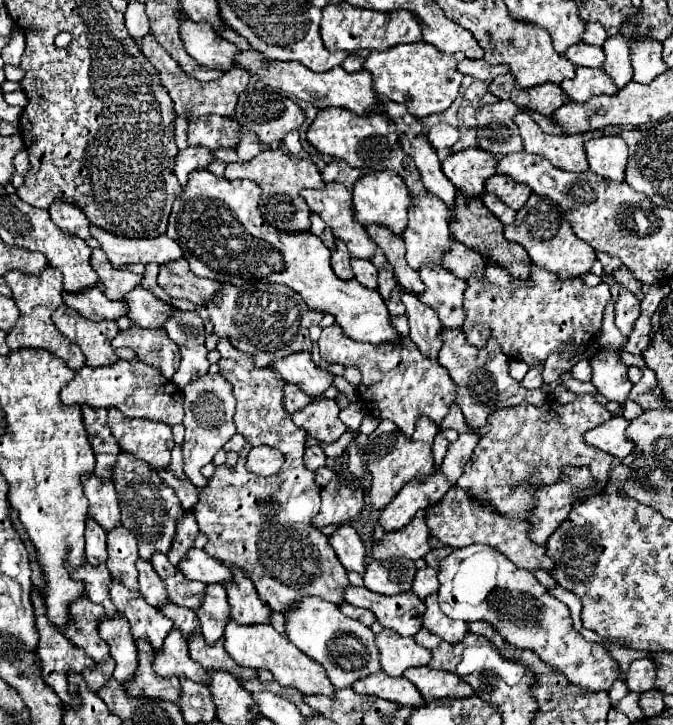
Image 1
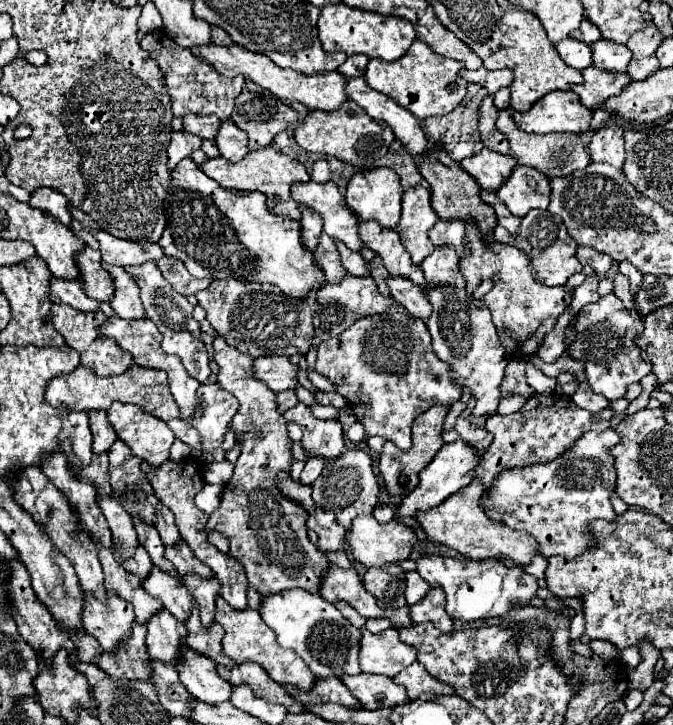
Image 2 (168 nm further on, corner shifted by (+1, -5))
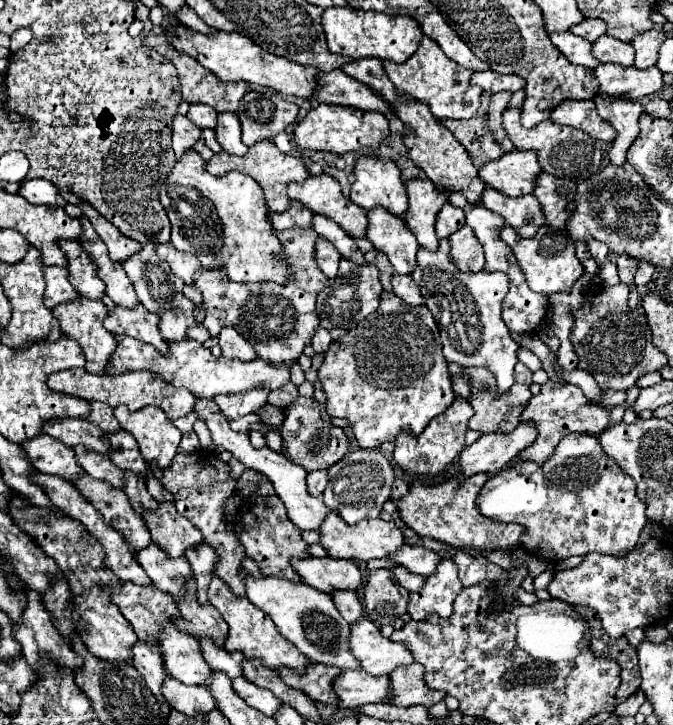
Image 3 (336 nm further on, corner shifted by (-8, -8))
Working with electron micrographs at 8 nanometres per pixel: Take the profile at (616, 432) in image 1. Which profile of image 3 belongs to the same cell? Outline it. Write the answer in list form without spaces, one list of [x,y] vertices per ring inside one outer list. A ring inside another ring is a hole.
[[[568,434],[564,436],[552,458],[544,462],[542,466],[536,466],[532,462],[520,462],[520,466],[512,466],[510,470],[498,472],[492,476],[478,496],[478,510],[500,522],[518,522],[526,528],[526,534],[522,538],[524,548],[542,560],[564,560],[570,556],[584,556],[588,552],[598,554],[612,554],[612,556],[624,556],[628,550],[632,550],[638,544],[640,530],[646,524],[646,508],[636,498],[636,482],[628,478],[604,454],[600,440],[592,434]]]

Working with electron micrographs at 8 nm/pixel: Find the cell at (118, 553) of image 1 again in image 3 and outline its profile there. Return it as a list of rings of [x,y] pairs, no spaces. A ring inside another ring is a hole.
[[[84,446],[74,448],[80,466],[96,480],[108,482],[116,490],[124,490],[124,472],[118,466],[112,466],[110,458],[104,458],[98,452],[90,452]]]

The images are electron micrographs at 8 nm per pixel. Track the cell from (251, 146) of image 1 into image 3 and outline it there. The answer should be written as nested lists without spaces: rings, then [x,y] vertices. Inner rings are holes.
[[[218,114],[218,142],[224,148],[224,152],[228,154],[236,154],[236,156],[244,156],[248,152],[248,148],[242,144],[240,140],[242,130],[240,130],[240,120],[236,114]]]

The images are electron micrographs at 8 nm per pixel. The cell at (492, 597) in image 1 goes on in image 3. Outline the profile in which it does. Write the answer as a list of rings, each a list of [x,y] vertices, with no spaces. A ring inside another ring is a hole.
[[[402,546],[394,556],[394,562],[406,566],[410,572],[414,574],[422,574],[422,576],[432,576],[436,572],[436,566],[440,564],[440,556],[434,554],[432,550],[426,548],[416,548],[416,546]]]

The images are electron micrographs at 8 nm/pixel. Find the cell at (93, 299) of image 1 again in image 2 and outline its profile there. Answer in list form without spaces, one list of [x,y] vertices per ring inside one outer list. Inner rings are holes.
[[[51,277],[49,279],[49,295],[51,295],[53,303],[71,305],[79,311],[97,311],[99,309],[99,303],[85,295],[83,283],[79,283],[79,279]]]

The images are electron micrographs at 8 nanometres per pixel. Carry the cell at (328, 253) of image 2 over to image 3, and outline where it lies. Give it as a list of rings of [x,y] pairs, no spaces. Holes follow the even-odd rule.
[[[318,238],[318,240],[316,240],[316,262],[318,262],[320,270],[322,270],[328,278],[336,278],[340,258],[342,258],[342,256],[340,256],[338,250],[332,246],[332,242],[328,242],[326,238]]]

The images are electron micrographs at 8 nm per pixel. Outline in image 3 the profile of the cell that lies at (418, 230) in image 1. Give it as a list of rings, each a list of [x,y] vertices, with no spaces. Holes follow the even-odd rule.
[[[412,178],[406,182],[408,192],[408,212],[406,226],[416,236],[418,244],[426,250],[438,250],[438,236],[434,230],[436,214],[444,206],[446,198],[436,190],[436,186],[426,178]]]

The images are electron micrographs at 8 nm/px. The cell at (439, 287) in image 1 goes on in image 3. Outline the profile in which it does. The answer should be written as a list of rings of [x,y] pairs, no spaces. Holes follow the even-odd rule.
[[[468,226],[450,236],[450,258],[458,270],[478,272],[484,268],[482,246],[476,242],[476,236]]]

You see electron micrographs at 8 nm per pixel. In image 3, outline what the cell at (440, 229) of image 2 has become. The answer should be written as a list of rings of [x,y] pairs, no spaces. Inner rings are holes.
[[[446,202],[438,214],[438,220],[436,220],[438,238],[450,238],[450,234],[460,230],[460,226],[464,226],[464,212]]]

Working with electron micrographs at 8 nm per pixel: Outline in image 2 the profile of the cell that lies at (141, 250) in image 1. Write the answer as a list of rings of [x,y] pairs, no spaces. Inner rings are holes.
[[[91,221],[91,233],[95,235],[95,239],[99,241],[99,251],[105,263],[109,265],[119,265],[119,267],[127,267],[127,265],[139,265],[145,261],[153,261],[163,257],[163,249],[157,243],[133,243],[133,241],[125,241],[125,239],[117,239],[101,229],[97,229],[95,221]]]

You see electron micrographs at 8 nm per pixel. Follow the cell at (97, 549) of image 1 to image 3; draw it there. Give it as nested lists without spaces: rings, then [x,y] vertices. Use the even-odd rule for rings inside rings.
[[[46,434],[24,442],[22,448],[26,450],[32,466],[36,466],[36,470],[42,474],[54,474],[74,484],[76,478],[80,478],[84,472],[76,462],[76,454],[72,454],[72,450],[60,440],[48,438]]]

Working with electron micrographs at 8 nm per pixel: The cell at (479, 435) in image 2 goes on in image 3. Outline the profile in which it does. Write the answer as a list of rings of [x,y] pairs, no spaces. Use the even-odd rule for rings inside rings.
[[[516,364],[514,370],[514,384],[508,392],[500,394],[498,398],[494,398],[494,376],[490,370],[484,368],[466,368],[464,370],[470,378],[470,390],[472,390],[472,400],[470,406],[474,408],[474,416],[468,422],[470,430],[476,430],[480,434],[488,434],[488,432],[502,432],[502,434],[510,434],[516,426],[518,426],[518,416],[524,410],[524,406],[528,404],[528,400],[532,398],[530,394],[530,384],[532,384],[532,372],[524,366],[524,364]]]

